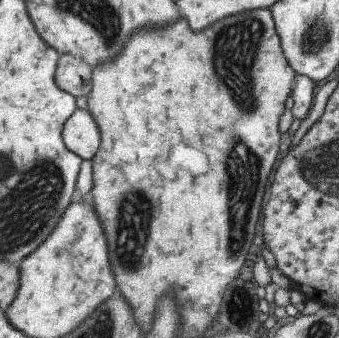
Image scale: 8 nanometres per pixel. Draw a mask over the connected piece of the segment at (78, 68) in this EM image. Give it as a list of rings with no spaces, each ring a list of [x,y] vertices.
[[[59,57],[57,69],[55,69],[55,83],[61,87],[61,91],[72,95],[74,98],[79,95],[86,95],[91,89],[90,65],[77,61],[73,57]]]

